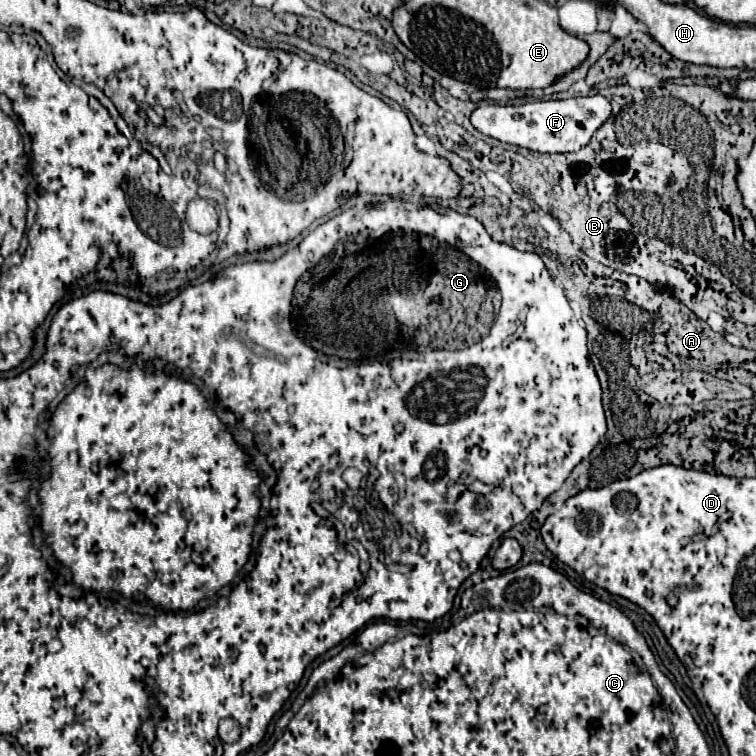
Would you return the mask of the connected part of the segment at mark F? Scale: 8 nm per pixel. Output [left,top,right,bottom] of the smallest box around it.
[470,97,612,153]

